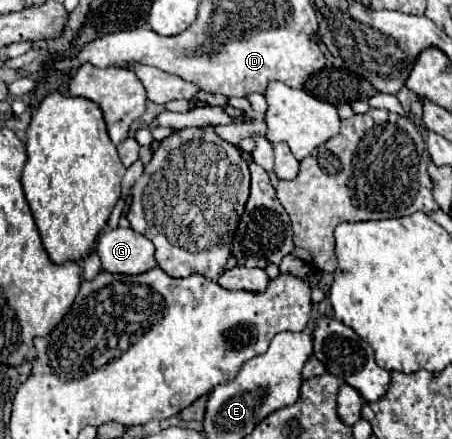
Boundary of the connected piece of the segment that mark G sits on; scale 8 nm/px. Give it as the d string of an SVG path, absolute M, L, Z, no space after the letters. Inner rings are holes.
M107 229L95 247L103 271L137 275L157 267L153 243L133 229Z

